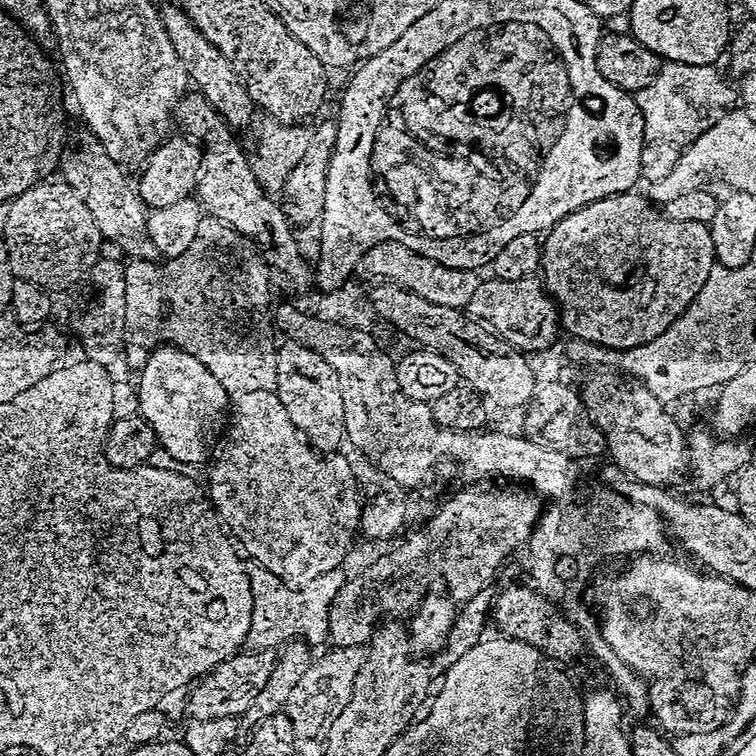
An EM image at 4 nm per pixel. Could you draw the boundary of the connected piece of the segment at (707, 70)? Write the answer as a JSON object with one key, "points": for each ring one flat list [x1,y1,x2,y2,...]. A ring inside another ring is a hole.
{"points":[[661,63,658,78,654,78,650,86,634,93,642,114,645,141,670,142,677,146,689,144,694,142,694,138,706,134,718,118,733,111,738,100,737,89,728,86,718,69,716,64]]}

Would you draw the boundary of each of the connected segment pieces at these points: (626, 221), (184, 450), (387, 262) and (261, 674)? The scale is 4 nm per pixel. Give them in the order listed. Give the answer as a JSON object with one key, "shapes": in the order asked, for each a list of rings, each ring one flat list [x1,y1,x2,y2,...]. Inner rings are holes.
{"shapes":[[[629,190,620,192,617,196,607,196,598,202,579,208,576,212,570,213,566,218,562,218,552,228,549,228,542,240,540,249,539,275,542,277,544,291,550,297,555,311,558,313,558,324,561,329,568,331,569,337,577,340,585,340,601,348,614,348,623,350,642,346,658,334,662,334,668,329,681,314,690,306,690,302,698,294,698,290,706,282,708,273,714,268,714,257,712,254,712,243,708,226,702,222,674,222,666,218,659,207,651,204,653,201,647,195,639,196,639,191]],[[157,346,145,356,148,357,140,368,140,381,134,384,139,416,152,427,157,445,162,452,164,448,170,459,180,464,203,465,210,456,208,439,220,416,221,389,216,387,216,380,197,360,189,358,178,348]],[[382,242,370,250,366,250,362,261,362,272,368,276,377,276,375,279,389,284,399,284,402,288,421,296,426,302,438,306,467,309,474,290,478,290,481,277,471,268,451,268,445,264,435,264,425,256,419,256,406,246,398,242]],[[268,650,237,651,231,656,226,656,213,668,205,672,191,685,192,693,188,696,188,712,193,721,201,720,232,720,239,718,244,713,246,706,254,702,254,694,262,690,267,680,273,663,273,653]]]}

